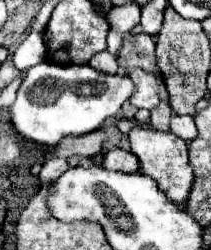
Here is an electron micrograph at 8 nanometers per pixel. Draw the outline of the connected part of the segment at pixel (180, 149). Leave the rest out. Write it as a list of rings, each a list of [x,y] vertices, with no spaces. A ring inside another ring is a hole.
[[[131,128],[129,132],[129,142],[131,142],[131,152],[139,158],[141,162],[141,172],[157,180],[159,188],[173,200],[175,204],[183,204],[193,188],[193,168],[187,160],[187,144],[177,138],[171,132],[159,132],[159,130],[145,130],[145,128]]]

